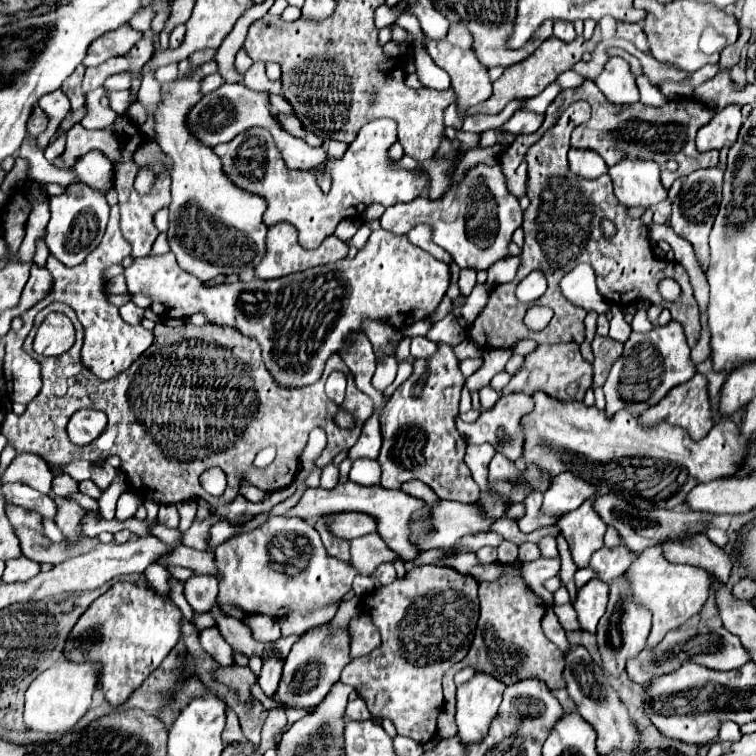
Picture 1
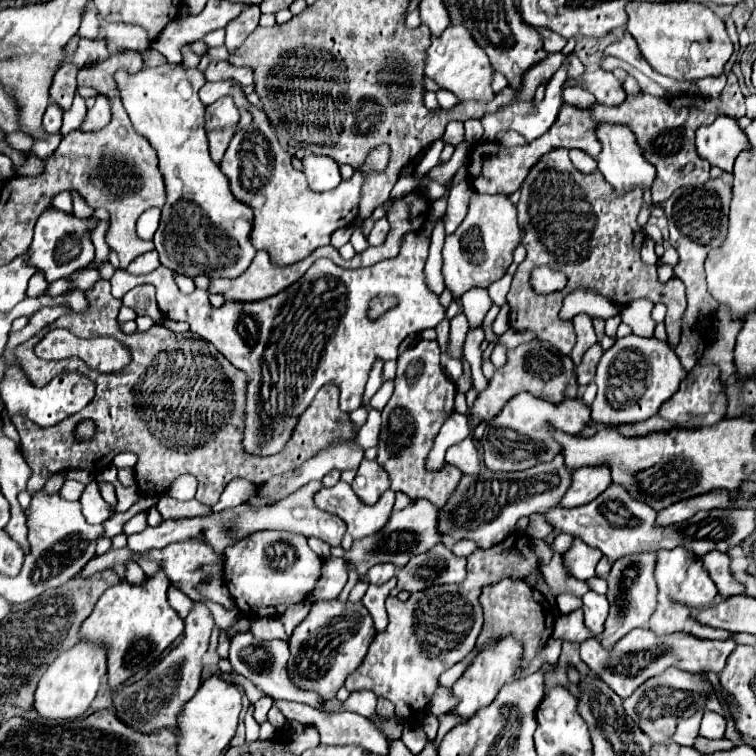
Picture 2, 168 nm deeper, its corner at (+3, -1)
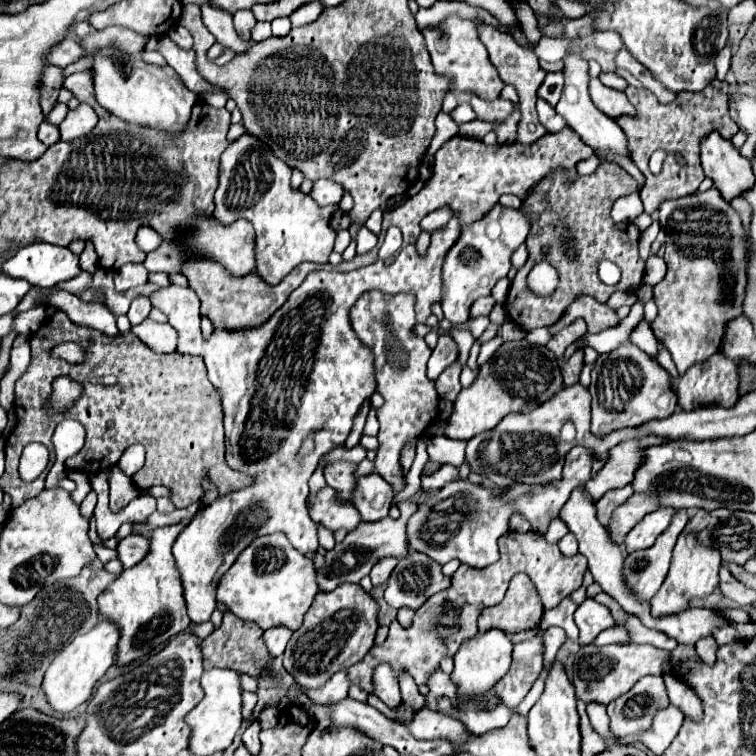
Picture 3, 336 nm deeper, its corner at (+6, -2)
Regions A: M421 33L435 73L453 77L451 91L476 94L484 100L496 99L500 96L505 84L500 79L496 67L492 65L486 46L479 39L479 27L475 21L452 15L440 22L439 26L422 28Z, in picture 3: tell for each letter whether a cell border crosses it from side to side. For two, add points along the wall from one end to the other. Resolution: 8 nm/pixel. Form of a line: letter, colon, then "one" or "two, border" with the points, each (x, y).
A: one

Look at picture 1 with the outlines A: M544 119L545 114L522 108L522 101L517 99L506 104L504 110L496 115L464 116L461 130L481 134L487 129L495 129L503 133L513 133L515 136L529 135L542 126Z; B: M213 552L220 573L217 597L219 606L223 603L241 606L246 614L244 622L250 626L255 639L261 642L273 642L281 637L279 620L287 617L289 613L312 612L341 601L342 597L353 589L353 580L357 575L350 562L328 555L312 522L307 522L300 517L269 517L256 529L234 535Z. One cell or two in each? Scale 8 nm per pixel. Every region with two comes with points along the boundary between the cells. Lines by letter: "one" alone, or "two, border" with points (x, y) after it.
A: two, border (521, 108), (516, 110), (498, 129)
B: two, border (246, 615), (263, 613), (273, 616), (278, 620)

